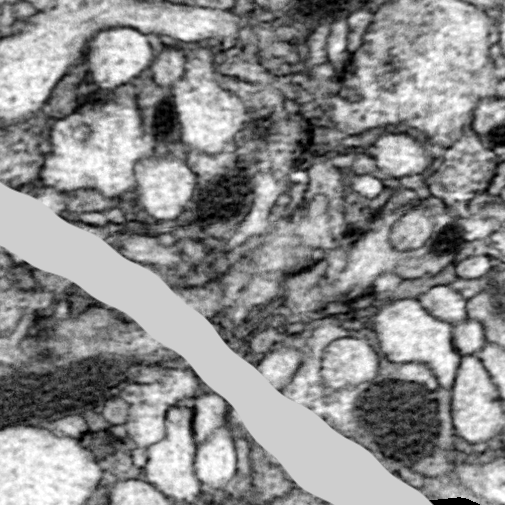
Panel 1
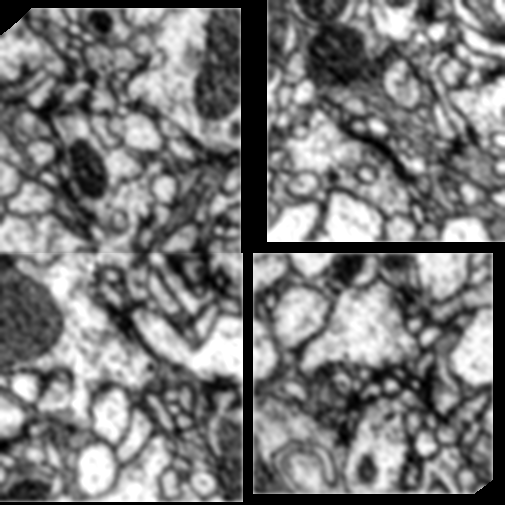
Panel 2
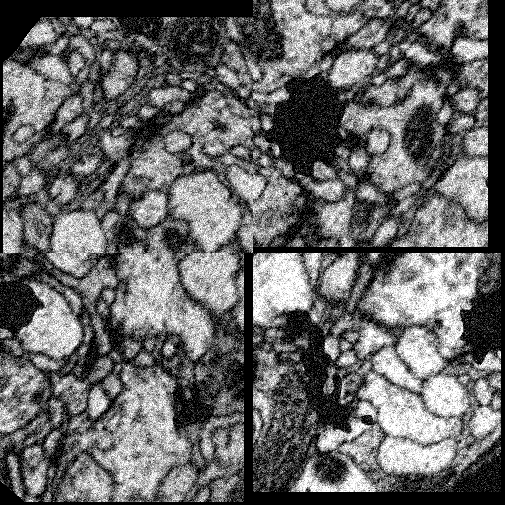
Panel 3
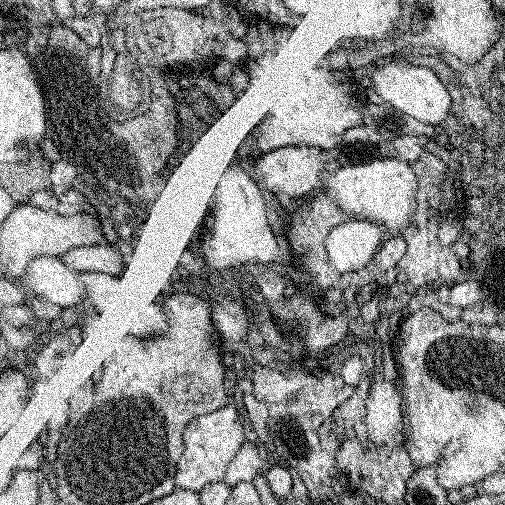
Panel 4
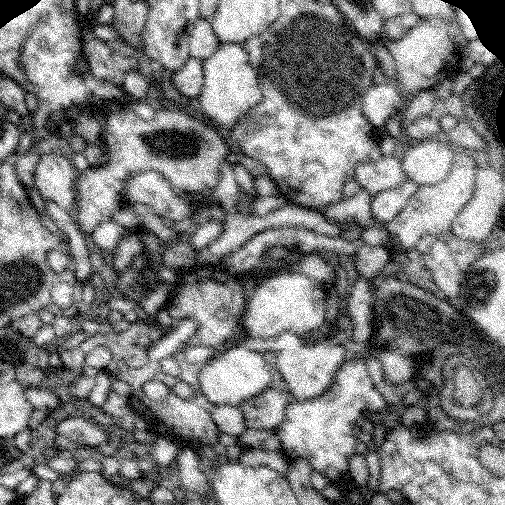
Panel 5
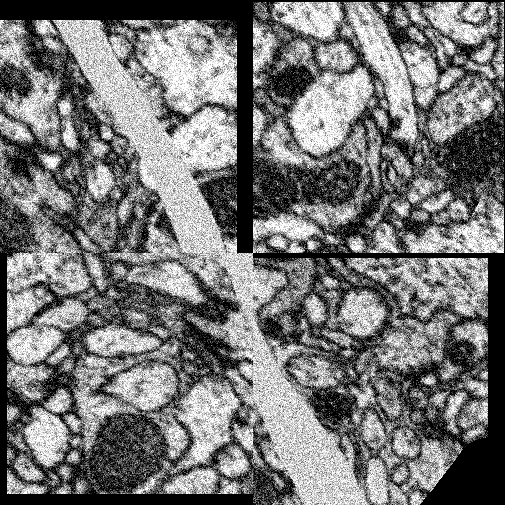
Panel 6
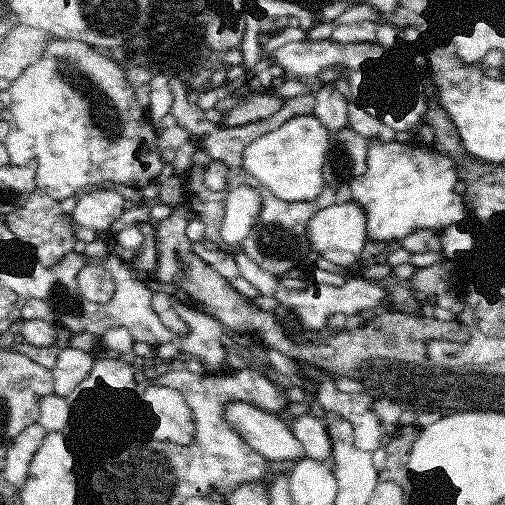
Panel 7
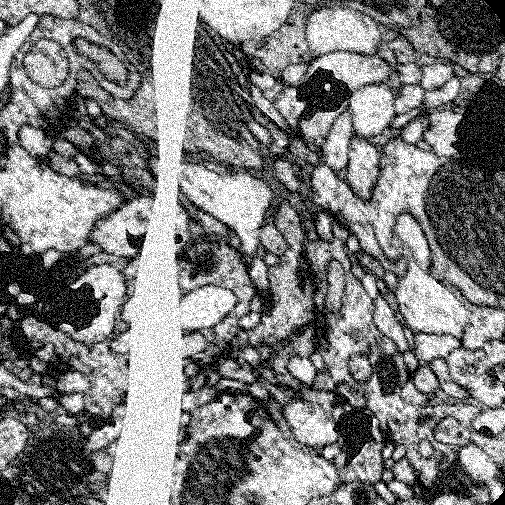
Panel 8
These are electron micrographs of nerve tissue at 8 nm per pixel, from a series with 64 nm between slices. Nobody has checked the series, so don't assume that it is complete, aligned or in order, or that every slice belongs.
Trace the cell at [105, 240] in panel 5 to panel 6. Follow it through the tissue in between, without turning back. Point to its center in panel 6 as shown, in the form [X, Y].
[313, 306]

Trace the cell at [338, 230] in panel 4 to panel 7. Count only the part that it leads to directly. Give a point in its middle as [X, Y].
[242, 205]

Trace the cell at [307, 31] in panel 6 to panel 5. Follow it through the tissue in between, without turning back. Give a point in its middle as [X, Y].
[263, 497]

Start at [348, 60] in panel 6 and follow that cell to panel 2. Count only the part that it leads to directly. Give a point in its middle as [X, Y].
[399, 230]

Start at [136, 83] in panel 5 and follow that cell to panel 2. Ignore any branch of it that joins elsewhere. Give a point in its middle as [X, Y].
[42, 153]

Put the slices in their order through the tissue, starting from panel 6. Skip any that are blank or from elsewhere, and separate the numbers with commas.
6, 1, 7, 8, 4, 2, 3, 5

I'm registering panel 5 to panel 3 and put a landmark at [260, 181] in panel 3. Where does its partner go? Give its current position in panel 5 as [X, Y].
[183, 318]

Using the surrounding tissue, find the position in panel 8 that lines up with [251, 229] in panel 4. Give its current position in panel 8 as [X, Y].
[237, 212]

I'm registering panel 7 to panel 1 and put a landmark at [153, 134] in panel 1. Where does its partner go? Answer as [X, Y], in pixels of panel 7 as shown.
[353, 175]

